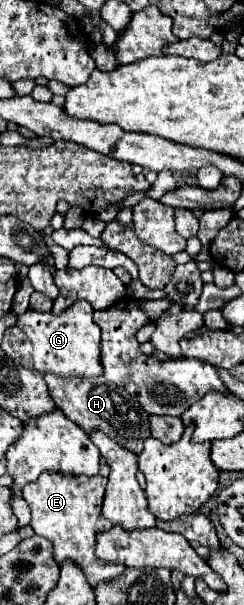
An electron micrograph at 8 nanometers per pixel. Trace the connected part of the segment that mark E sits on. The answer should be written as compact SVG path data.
M44 471L36 481L22 487L22 497L28 501L32 511L30 527L34 529L34 533L52 541L54 559L58 563L62 563L64 559L76 561L82 567L92 587L96 587L100 581L114 579L124 571L122 563L98 561L94 555L96 533L100 531L100 525L98 525L100 505L104 499L106 483L108 479L102 475L80 477L80 475L62 475L58 471Z

